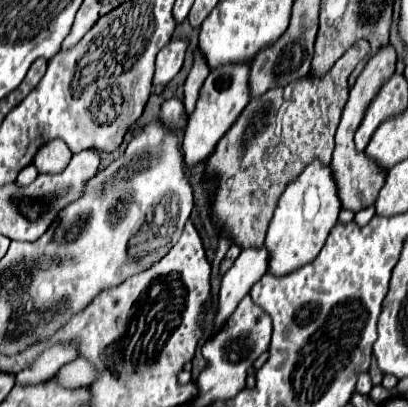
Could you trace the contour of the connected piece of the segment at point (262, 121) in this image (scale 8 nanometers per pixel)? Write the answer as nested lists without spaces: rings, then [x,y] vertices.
[[[361,39],[331,67],[325,77],[305,77],[285,87],[269,89],[261,97],[253,97],[241,111],[239,119],[221,137],[207,159],[207,179],[215,185],[209,195],[211,215],[215,215],[215,223],[219,223],[221,233],[225,233],[231,243],[241,249],[261,247],[285,187],[295,181],[309,163],[331,163],[335,129],[349,97],[347,77],[367,55],[369,43]]]

